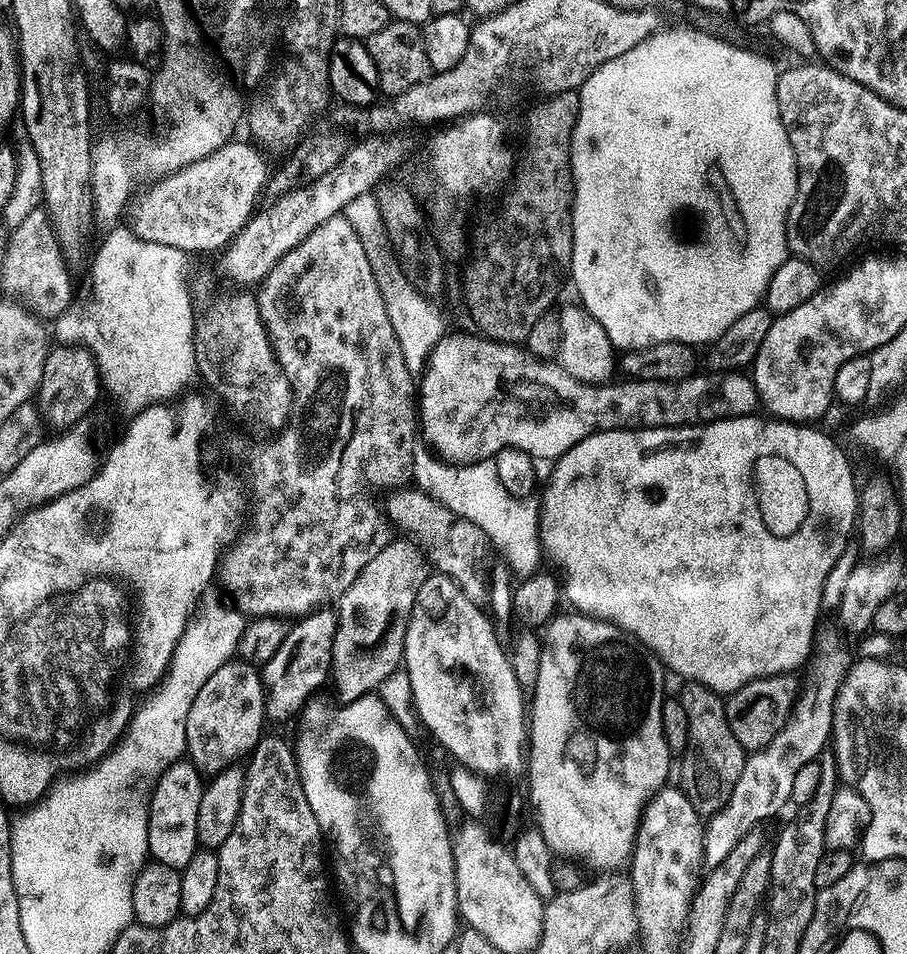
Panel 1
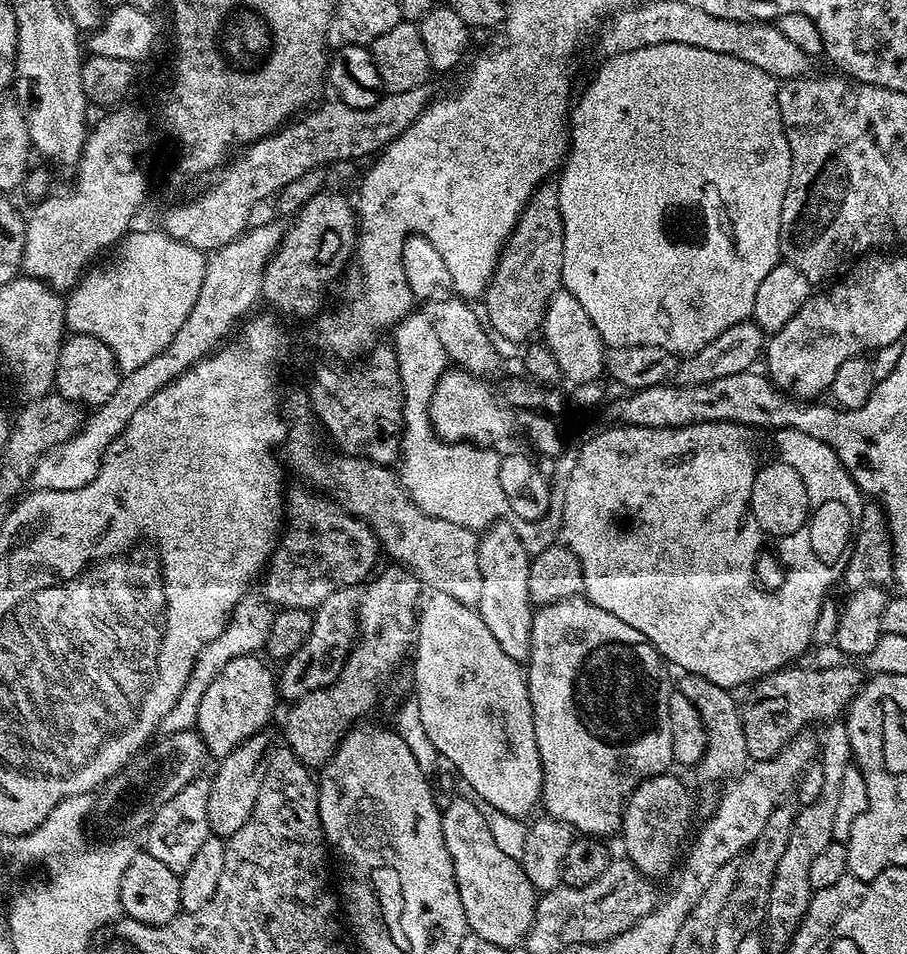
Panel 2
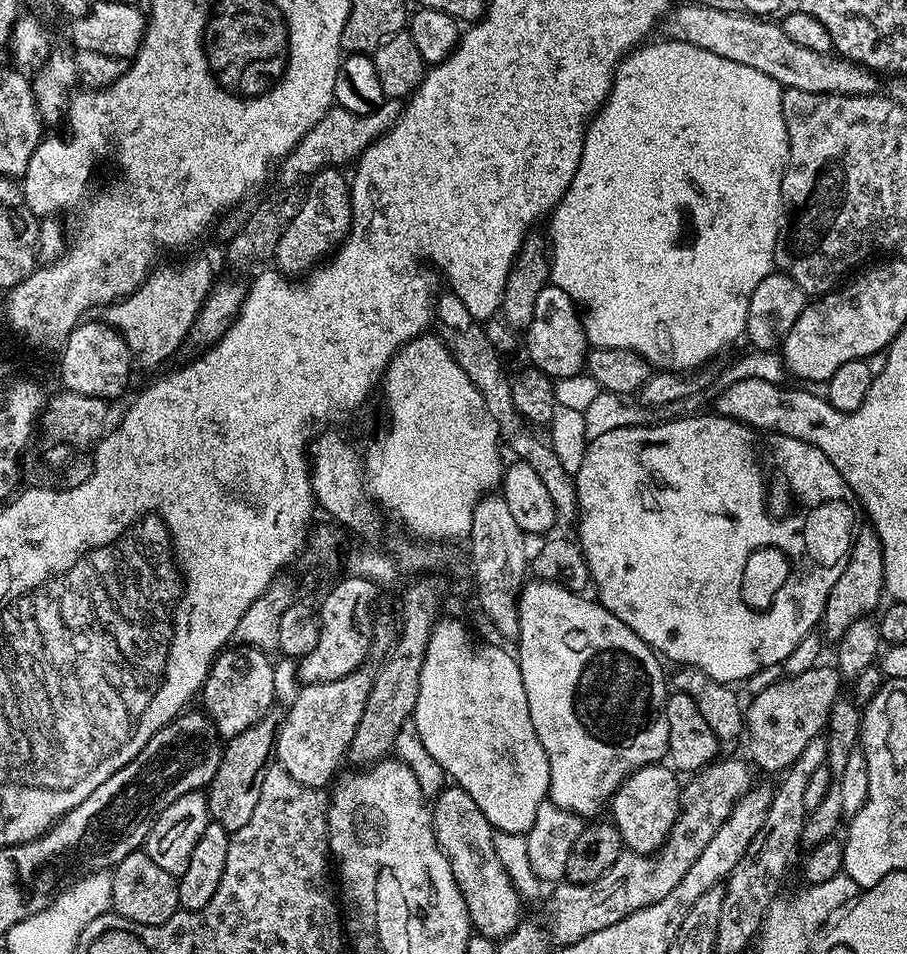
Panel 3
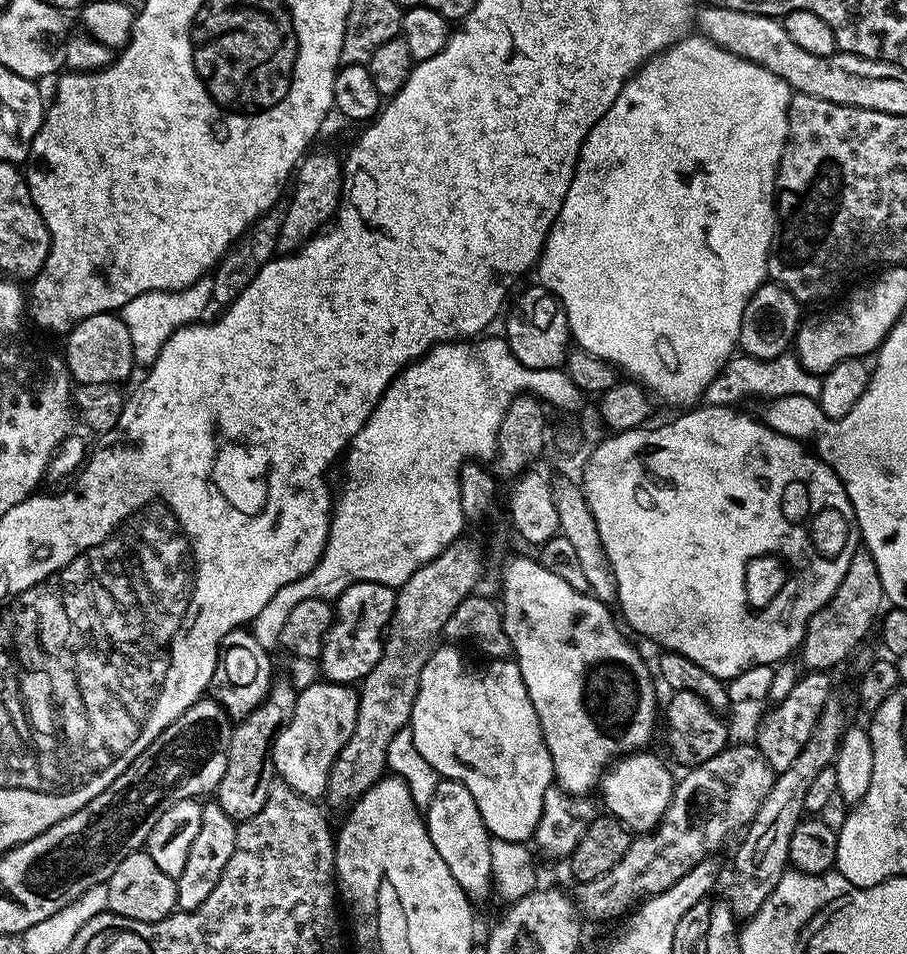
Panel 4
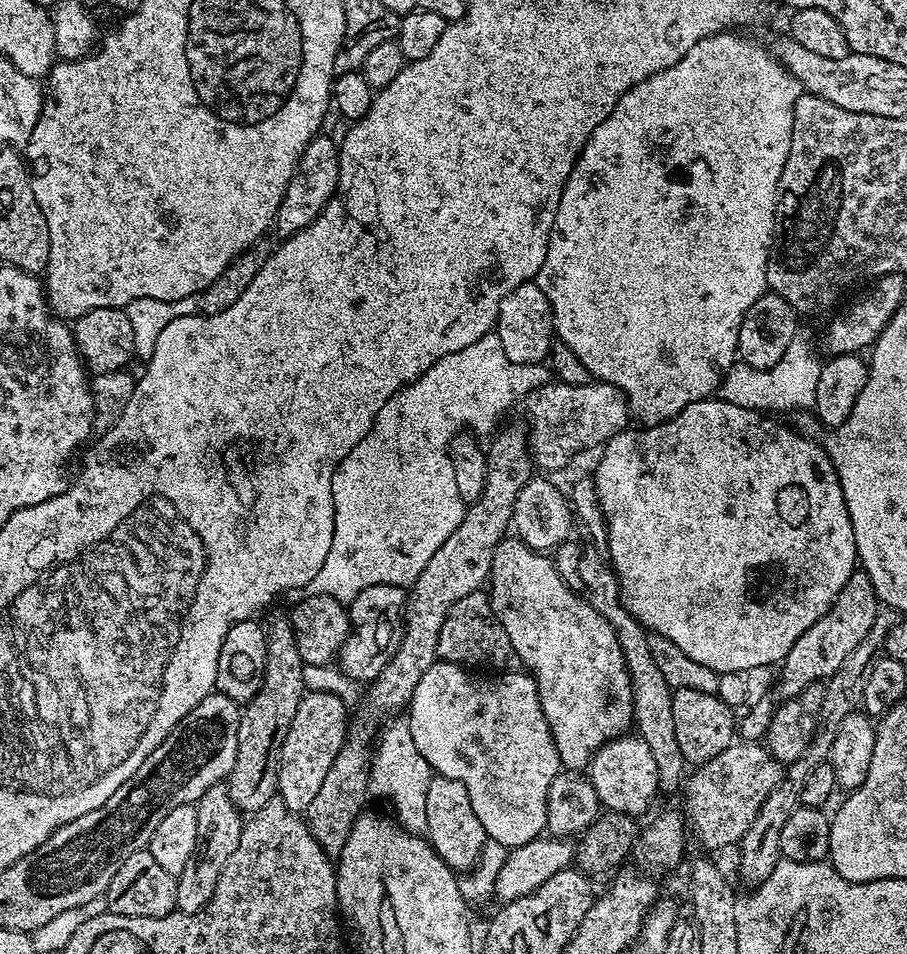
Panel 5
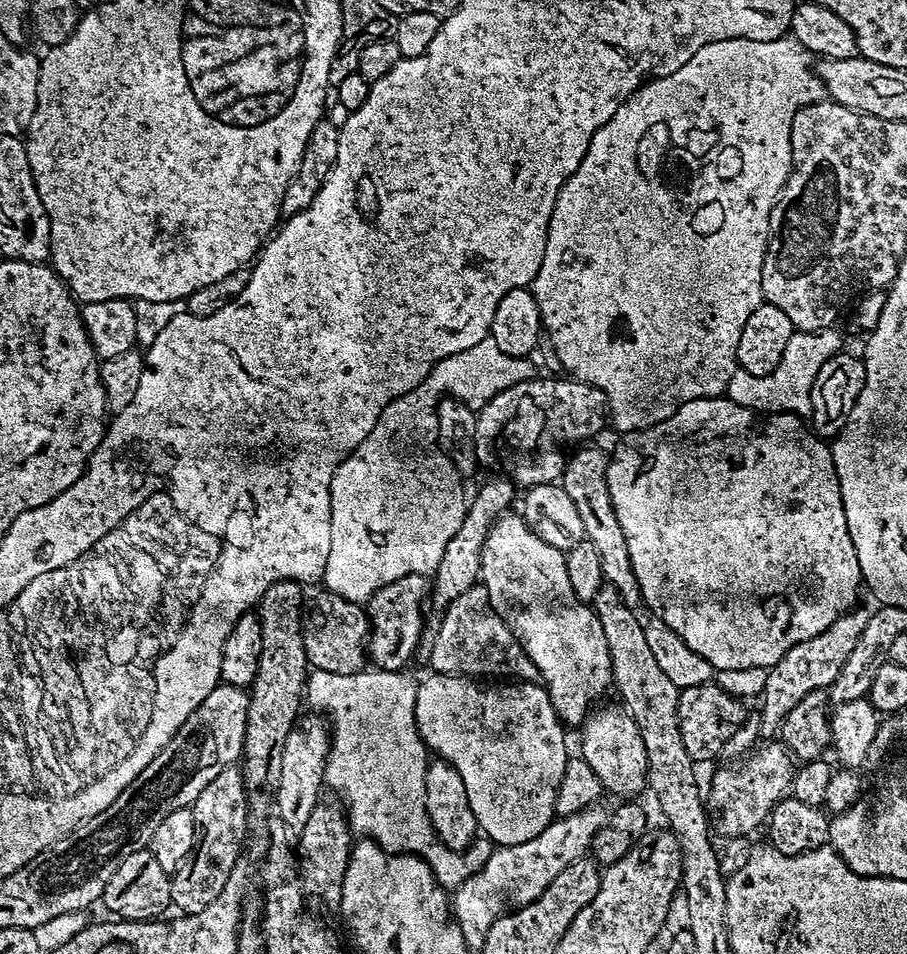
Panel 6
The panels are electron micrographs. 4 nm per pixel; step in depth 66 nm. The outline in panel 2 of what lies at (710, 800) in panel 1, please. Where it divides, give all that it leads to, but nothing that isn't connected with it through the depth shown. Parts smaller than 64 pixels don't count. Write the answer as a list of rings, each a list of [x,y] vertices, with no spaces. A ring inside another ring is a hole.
[[[686,672],[679,678],[681,680],[674,684],[675,691],[686,694],[686,698],[694,702],[698,714],[702,714],[702,726],[706,726],[706,750],[694,768],[697,778],[704,784],[716,784],[719,780],[731,781],[741,775],[750,763],[737,697],[735,700],[732,697],[735,695],[729,689],[718,686],[710,682],[710,678],[702,678],[698,674]]]

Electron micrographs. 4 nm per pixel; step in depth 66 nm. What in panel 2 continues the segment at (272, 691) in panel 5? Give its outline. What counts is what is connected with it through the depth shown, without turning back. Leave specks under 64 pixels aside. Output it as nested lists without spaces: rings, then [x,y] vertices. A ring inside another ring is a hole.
[[[263,731],[246,738],[246,742],[230,750],[230,754],[226,754],[223,760],[219,761],[217,768],[220,769],[210,776],[210,798],[206,798],[206,818],[211,835],[227,838],[238,834],[238,830],[246,826],[246,818],[250,818],[254,802],[258,802],[262,774],[266,774],[270,751],[268,735],[267,731]]]

